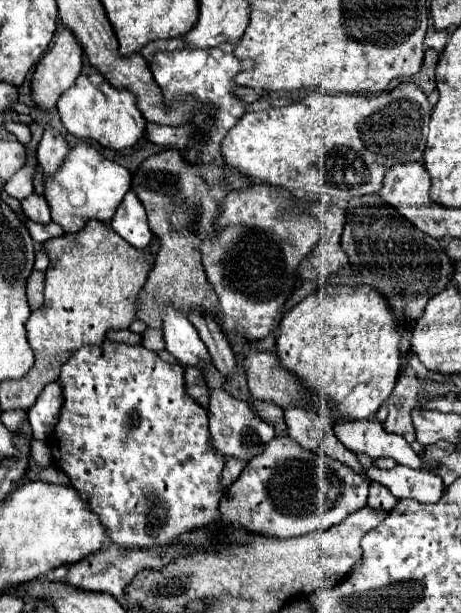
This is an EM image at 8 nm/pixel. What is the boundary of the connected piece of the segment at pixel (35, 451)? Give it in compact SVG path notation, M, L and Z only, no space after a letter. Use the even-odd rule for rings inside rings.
M31 441L31 457L37 467L49 467L51 465L51 451L45 441Z

